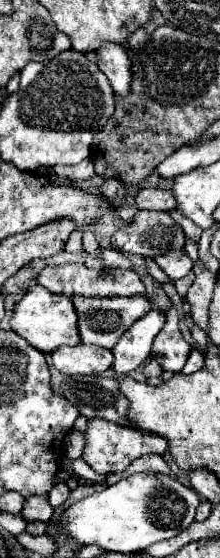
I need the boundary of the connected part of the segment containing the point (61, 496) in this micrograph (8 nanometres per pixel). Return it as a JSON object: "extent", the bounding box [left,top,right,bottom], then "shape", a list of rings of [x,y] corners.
{"extent":[49,481,69,509],"shape":[[[59,481],[51,491],[49,491],[49,505],[53,507],[53,509],[57,509],[59,505],[63,505],[65,501],[67,501],[67,497],[69,497],[69,487],[63,483],[63,481]]]}

